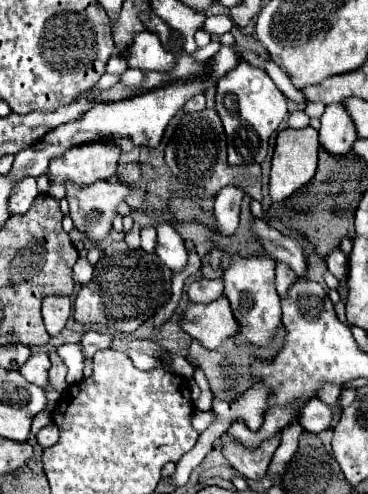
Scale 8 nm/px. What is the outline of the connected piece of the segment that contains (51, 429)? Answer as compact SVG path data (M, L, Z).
M48 424L48 426L44 426L38 434L36 434L36 440L44 446L44 448L48 448L48 446L52 446L54 442L56 442L56 438L58 438L58 430L56 430L56 424Z

